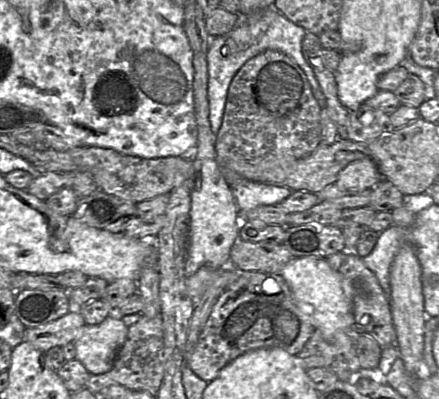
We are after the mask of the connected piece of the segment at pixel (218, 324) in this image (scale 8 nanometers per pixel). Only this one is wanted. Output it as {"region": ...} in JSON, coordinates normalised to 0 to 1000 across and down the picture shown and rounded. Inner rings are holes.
{"region":[[[549,679],[542,699],[519,714],[497,744],[440,880],[421,900],[421,915],[456,950],[476,960],[510,917],[579,875],[640,872],[663,890],[677,890],[713,830],[713,817],[670,752],[642,689]],[[613,697],[636,709],[631,734],[599,732],[597,707]]]}

